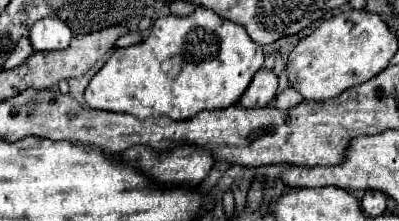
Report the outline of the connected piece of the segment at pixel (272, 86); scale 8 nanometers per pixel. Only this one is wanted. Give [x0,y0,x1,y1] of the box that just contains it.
[238,69,278,109]

